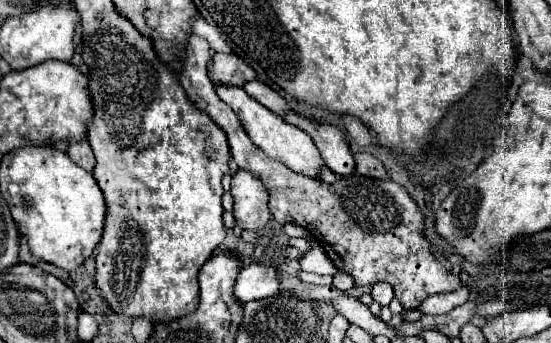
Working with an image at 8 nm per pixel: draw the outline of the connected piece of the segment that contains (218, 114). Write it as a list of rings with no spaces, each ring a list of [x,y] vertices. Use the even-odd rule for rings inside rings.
[[[191,34],[181,58],[183,70],[179,82],[183,90],[199,110],[205,110],[213,122],[223,128],[233,162],[263,180],[269,192],[269,210],[273,218],[281,224],[293,222],[305,226],[309,234],[321,242],[335,268],[347,272],[355,280],[355,286],[369,286],[385,280],[393,286],[395,298],[405,310],[419,308],[433,292],[453,292],[461,286],[461,280],[447,272],[431,254],[431,244],[423,236],[423,214],[403,186],[393,180],[371,180],[359,174],[353,178],[339,178],[337,184],[327,184],[295,174],[285,164],[269,160],[265,152],[249,140],[233,110],[213,92],[213,84],[207,76],[211,58],[209,42]]]

